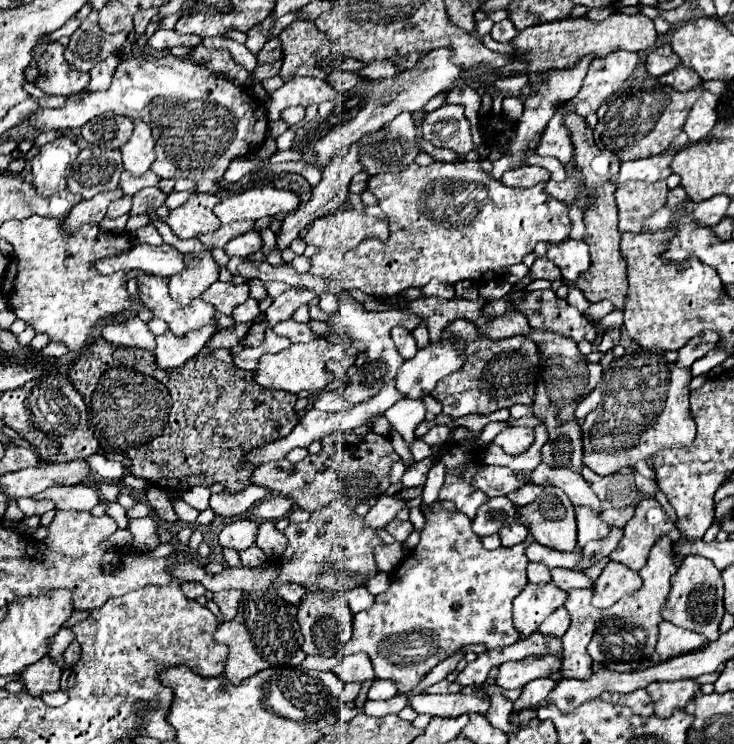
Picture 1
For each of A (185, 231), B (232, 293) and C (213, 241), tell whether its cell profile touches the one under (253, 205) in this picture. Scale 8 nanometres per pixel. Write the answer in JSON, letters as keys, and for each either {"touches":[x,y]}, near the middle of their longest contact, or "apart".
{"A":{"touches":[216,215]},"B":"apart","C":{"touches":[239,219]}}

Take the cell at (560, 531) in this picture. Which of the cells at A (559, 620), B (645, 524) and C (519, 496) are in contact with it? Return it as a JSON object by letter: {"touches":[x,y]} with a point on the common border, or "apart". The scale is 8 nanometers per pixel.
{"A":"apart","B":"apart","C":{"touches":[532,501]}}

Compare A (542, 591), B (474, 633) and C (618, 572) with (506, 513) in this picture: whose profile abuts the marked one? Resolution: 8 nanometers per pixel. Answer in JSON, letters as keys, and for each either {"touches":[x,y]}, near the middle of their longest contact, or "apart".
{"A":"apart","B":{"touches":[473,531]},"C":"apart"}

